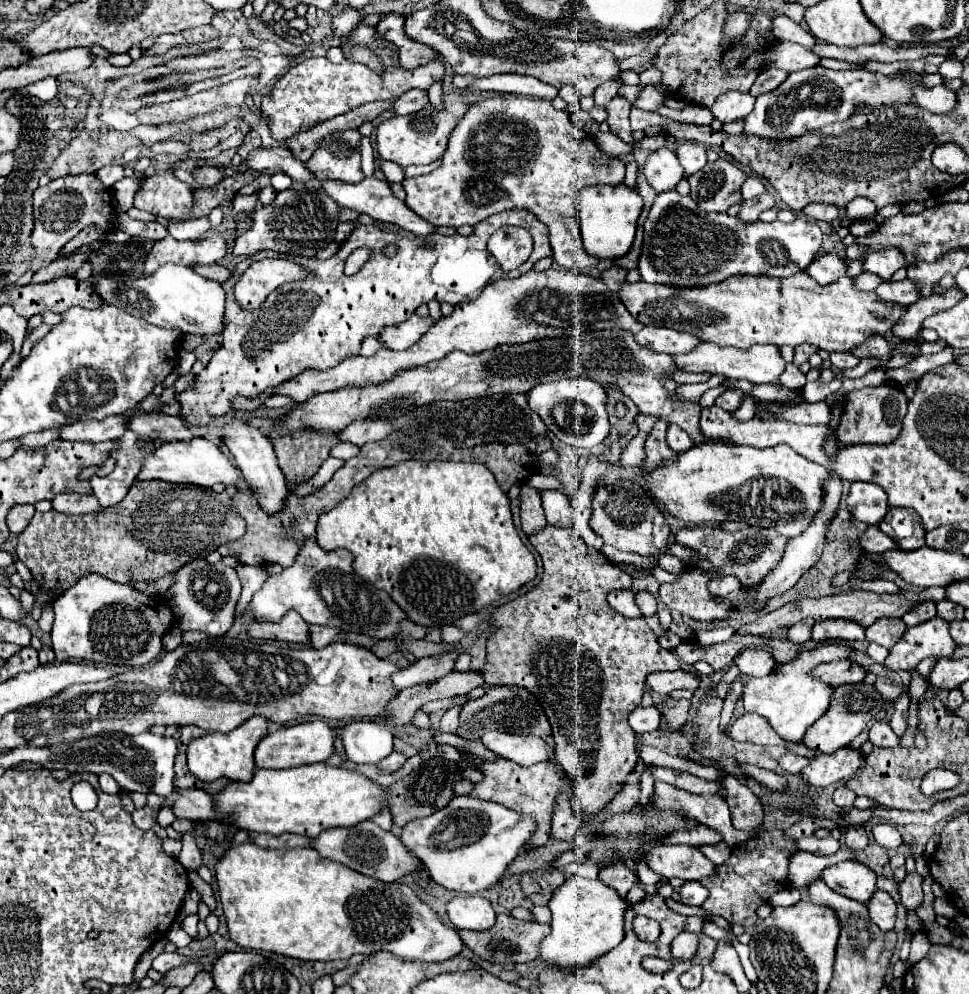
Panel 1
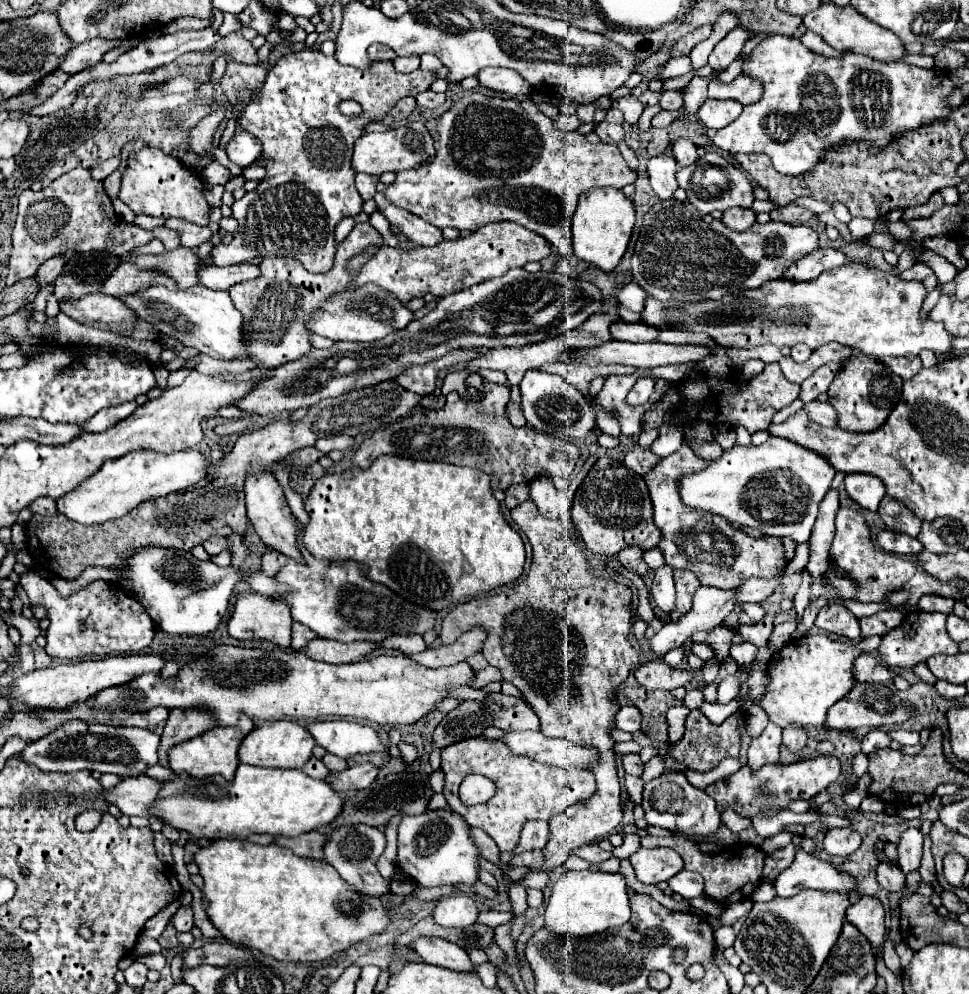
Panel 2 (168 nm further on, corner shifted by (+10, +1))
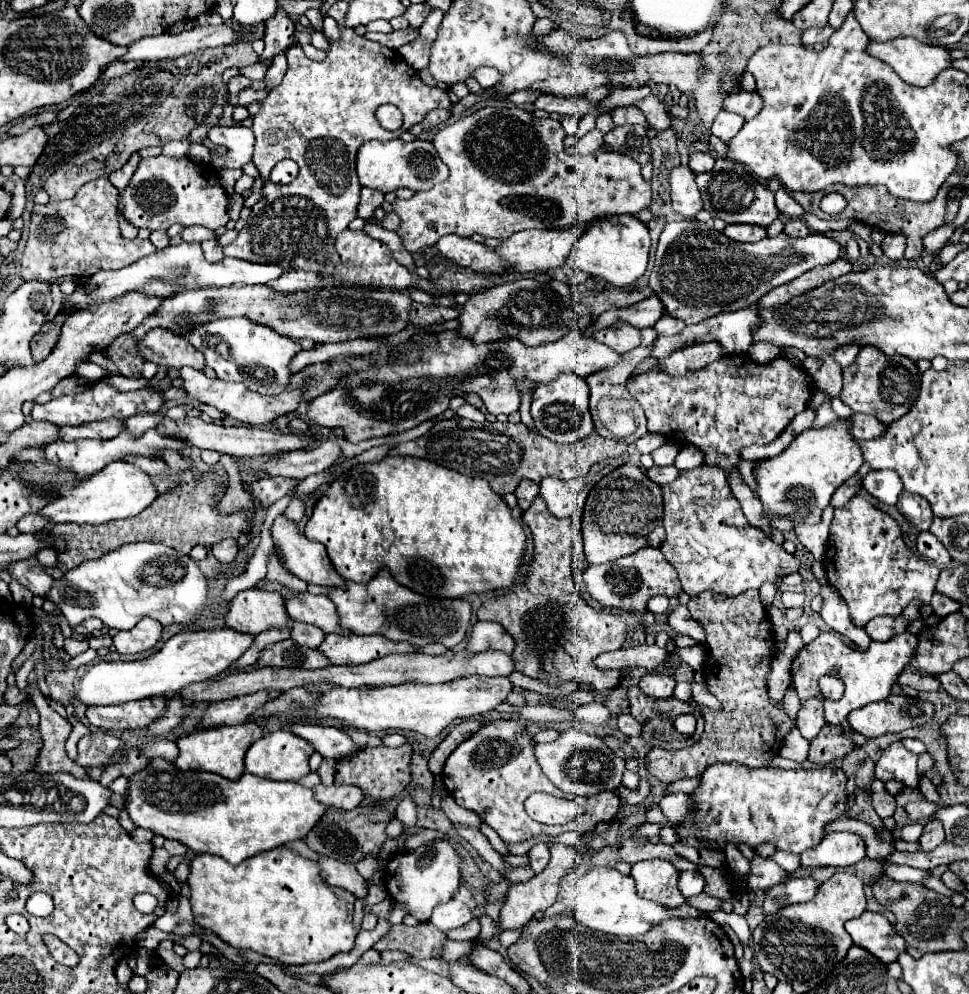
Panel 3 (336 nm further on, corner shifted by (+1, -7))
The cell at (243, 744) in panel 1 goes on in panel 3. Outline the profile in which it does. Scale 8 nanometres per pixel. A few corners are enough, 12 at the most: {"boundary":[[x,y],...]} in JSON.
{"boundary":[[255,722],[195,728],[177,740],[181,770],[243,774]]}

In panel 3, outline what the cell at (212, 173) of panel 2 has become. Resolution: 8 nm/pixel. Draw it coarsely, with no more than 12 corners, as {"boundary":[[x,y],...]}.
{"boundary":[[241,170],[219,172],[221,184],[227,194],[233,186],[243,176]]}

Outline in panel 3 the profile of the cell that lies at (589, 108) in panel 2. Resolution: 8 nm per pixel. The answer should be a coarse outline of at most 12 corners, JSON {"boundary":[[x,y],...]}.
{"boundary":[[595,128],[579,138],[579,154],[597,154],[603,134]]}

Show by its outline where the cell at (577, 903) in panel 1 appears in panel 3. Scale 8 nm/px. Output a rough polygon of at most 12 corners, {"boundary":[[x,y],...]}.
{"boundary":[[609,866],[573,884],[581,924],[621,936],[671,918],[697,918],[687,904],[643,900],[633,878]]}

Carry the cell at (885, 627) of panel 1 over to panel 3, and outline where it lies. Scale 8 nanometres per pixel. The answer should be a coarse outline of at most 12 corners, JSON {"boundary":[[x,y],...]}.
{"boundary":[[893,616],[869,620],[865,630],[873,640],[893,638],[905,630],[905,620]]}

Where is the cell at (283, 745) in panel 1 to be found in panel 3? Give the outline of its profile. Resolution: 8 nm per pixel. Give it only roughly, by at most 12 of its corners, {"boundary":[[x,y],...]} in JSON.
{"boundary":[[287,730],[265,734],[245,770],[297,782],[309,774],[313,746]]}

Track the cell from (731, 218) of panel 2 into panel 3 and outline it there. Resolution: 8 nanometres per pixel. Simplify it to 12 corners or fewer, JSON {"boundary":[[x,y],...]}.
{"boundary":[[731,224],[723,230],[735,242],[759,242],[767,236],[765,228]]}

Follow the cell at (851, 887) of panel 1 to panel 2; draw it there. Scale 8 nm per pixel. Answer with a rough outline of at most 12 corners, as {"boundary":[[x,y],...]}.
{"boundary":[[796,848],[774,880],[778,896],[824,890],[852,896],[856,878]]}

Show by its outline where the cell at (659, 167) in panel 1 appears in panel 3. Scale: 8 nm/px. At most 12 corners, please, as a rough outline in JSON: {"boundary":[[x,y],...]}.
{"boundary":[[689,166],[671,172],[673,210],[695,218],[703,210],[695,172]]}

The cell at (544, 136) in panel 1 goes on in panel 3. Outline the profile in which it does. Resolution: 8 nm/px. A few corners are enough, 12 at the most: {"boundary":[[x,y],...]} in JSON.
{"boundary":[[487,106],[433,138],[449,178],[395,200],[415,256],[651,206],[639,164]]}

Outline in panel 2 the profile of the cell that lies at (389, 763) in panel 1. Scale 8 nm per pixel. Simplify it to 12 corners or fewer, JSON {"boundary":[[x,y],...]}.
{"boundary":[[372,762],[342,770],[330,784],[340,794],[368,788],[380,768]]}

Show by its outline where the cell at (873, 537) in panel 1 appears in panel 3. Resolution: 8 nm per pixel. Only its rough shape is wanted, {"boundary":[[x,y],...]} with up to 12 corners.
{"boundary":[[921,532],[917,552],[941,566],[951,564],[949,550],[931,534]]}

